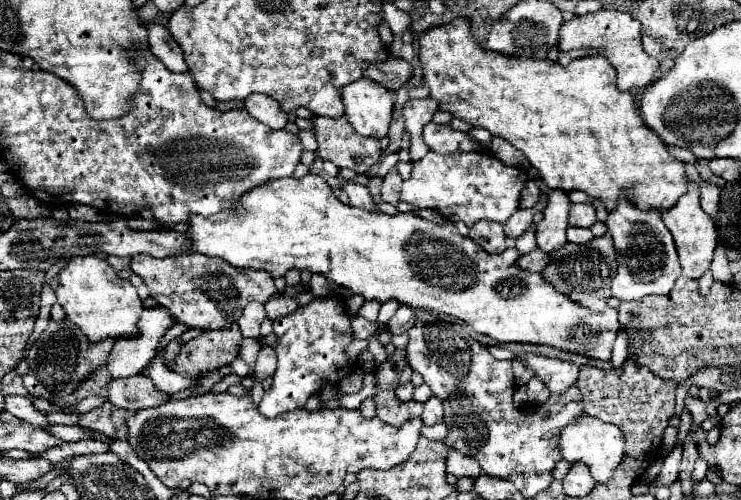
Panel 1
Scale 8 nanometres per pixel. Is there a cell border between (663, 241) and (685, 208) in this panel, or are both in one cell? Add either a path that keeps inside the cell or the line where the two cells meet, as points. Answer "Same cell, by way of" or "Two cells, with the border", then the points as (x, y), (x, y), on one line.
Two cells, with the border (660, 213), (665, 226), (673, 235), (682, 266), (682, 275)

